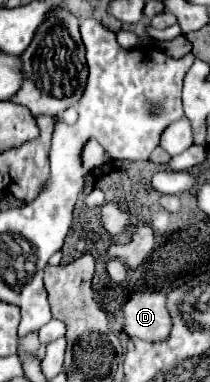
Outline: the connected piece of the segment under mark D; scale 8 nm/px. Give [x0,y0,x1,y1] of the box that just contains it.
[124,292,172,342]

